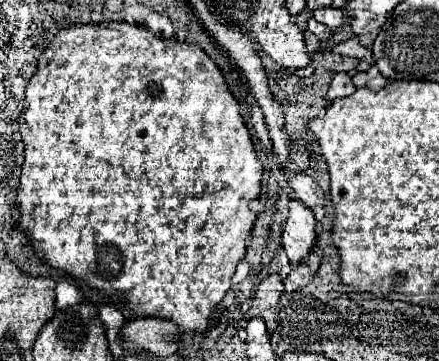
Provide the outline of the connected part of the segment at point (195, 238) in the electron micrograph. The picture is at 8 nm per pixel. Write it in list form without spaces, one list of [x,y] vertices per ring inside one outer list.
[[[112,22],[106,26],[84,24],[62,28],[42,52],[36,74],[26,86],[26,108],[18,116],[18,126],[24,142],[24,166],[16,192],[16,204],[20,208],[20,230],[34,244],[36,256],[50,268],[62,270],[64,274],[72,276],[84,298],[90,302],[104,302],[104,296],[98,294],[104,292],[110,304],[118,308],[128,308],[136,316],[156,316],[172,320],[178,324],[182,334],[206,332],[210,314],[230,290],[230,280],[234,276],[236,264],[246,254],[246,240],[254,224],[254,214],[250,214],[252,210],[248,208],[248,200],[258,198],[260,194],[264,166],[252,146],[250,134],[240,116],[240,108],[234,102],[234,96],[230,94],[220,68],[204,54],[204,50],[200,46],[178,42],[176,38],[162,40],[148,28],[132,26],[126,22]]]

